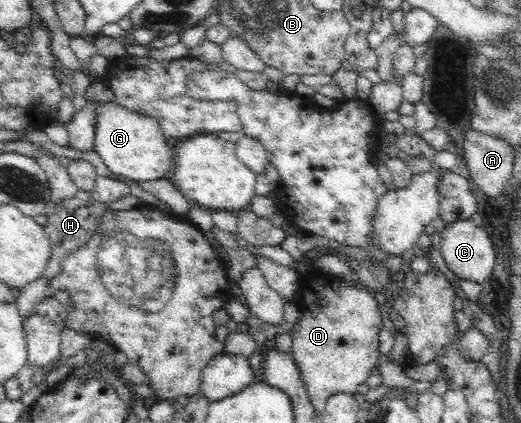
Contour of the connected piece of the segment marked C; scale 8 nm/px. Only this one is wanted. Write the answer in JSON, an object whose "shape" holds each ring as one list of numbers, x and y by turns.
{"shape":[[458,220,446,225,441,231,441,247,439,253,448,266,448,270,456,276,457,280,474,281,481,286,486,284,492,275,496,254,490,237,484,227,480,227,468,220]]}

